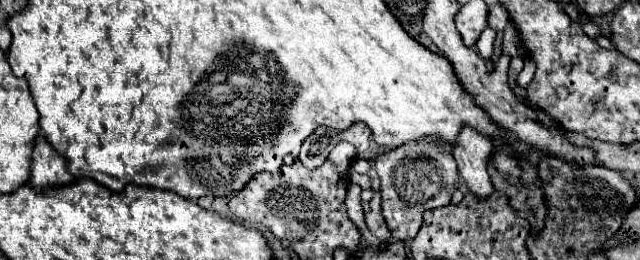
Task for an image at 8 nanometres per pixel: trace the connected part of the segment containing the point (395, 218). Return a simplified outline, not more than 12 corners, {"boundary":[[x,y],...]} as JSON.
{"boundary":[[421,138],[379,154],[383,218],[415,238],[459,182],[451,146]]}

